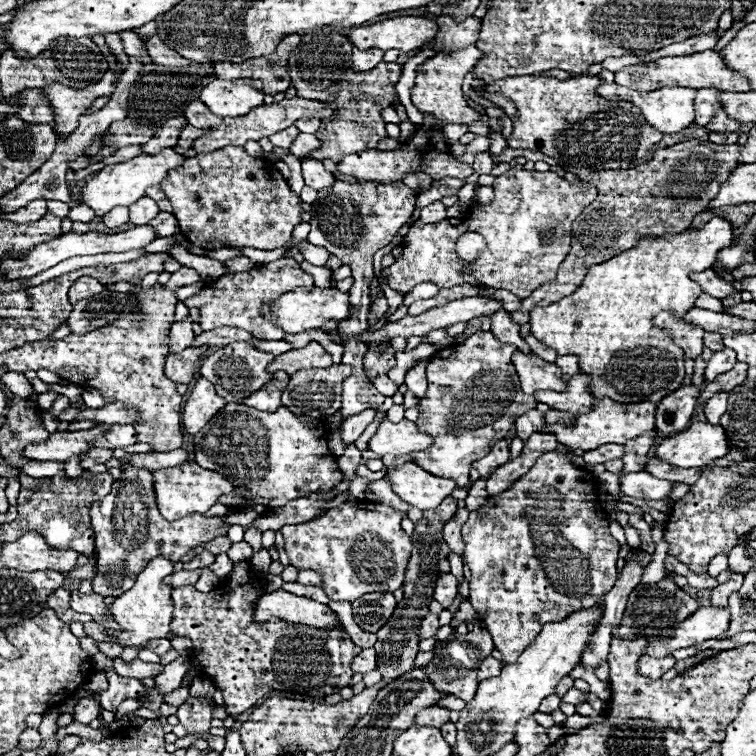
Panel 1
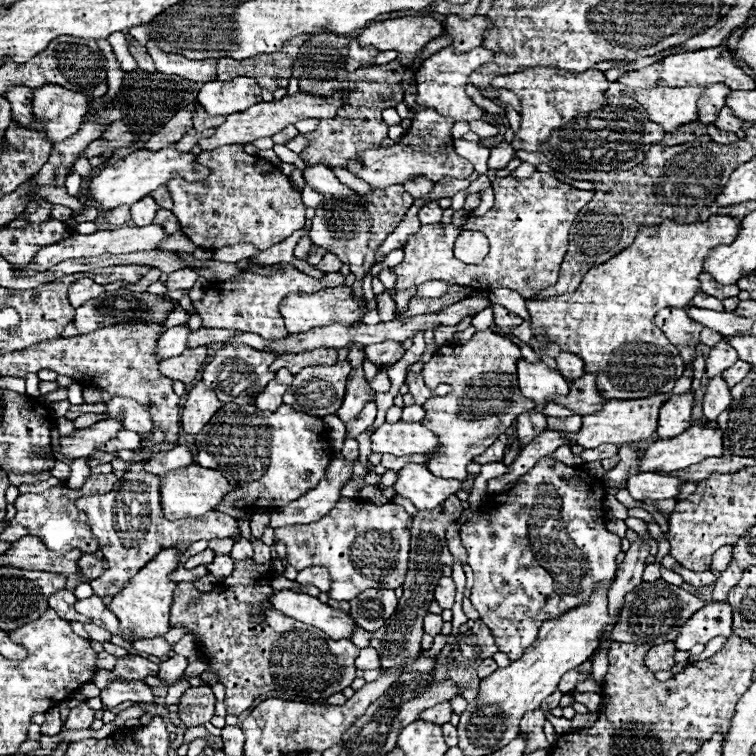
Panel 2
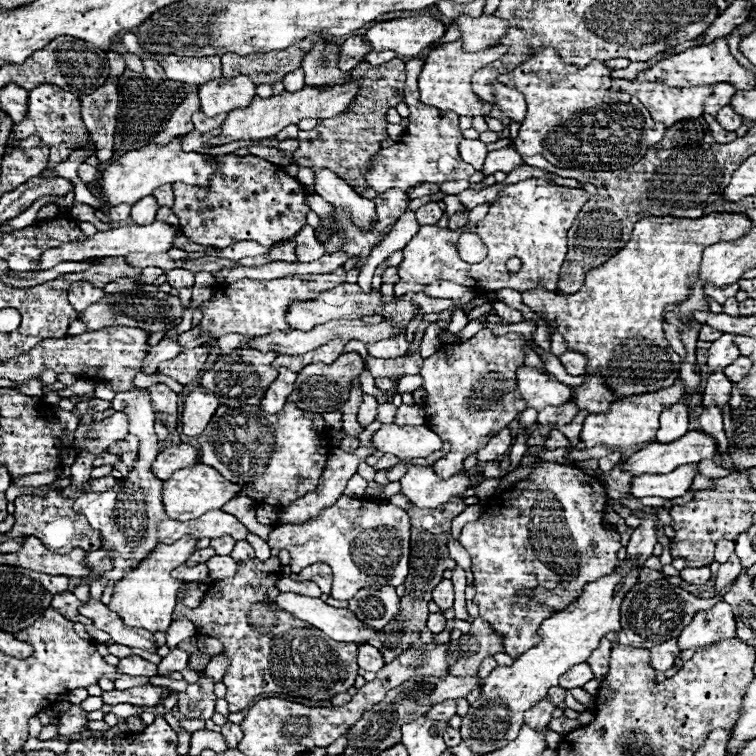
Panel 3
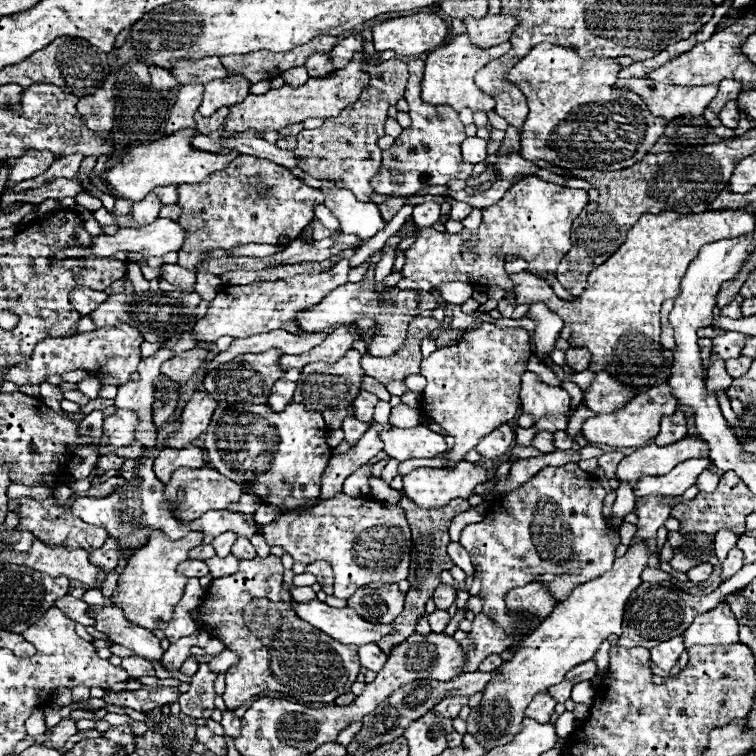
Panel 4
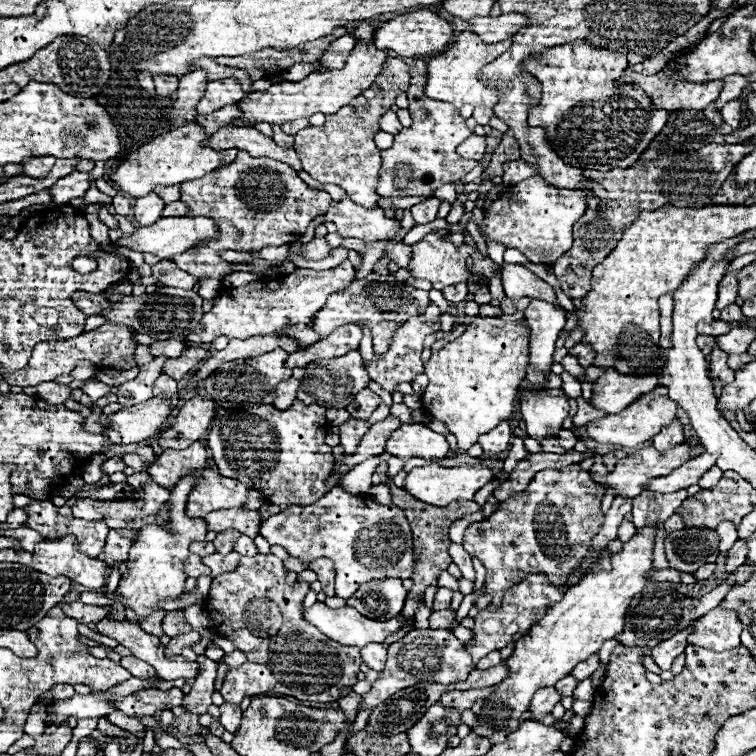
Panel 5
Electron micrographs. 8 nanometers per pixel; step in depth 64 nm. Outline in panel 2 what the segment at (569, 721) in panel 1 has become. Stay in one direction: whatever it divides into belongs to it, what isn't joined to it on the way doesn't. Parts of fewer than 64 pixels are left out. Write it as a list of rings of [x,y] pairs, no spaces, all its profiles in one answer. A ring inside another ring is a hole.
[[[596,712],[576,714],[576,716],[572,718],[572,730],[580,730],[580,728],[584,728],[584,726],[588,726],[588,724],[594,724],[594,720],[596,720]]]

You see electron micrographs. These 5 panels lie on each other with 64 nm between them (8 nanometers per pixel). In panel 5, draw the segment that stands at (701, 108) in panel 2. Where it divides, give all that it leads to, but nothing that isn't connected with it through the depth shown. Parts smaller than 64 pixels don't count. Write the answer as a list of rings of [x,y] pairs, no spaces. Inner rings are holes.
[[[728,76],[728,78],[724,78],[724,88],[722,88],[720,96],[718,96],[716,102],[714,102],[716,110],[720,110],[726,102],[740,98],[746,84],[748,84],[748,80],[744,80],[742,76]]]

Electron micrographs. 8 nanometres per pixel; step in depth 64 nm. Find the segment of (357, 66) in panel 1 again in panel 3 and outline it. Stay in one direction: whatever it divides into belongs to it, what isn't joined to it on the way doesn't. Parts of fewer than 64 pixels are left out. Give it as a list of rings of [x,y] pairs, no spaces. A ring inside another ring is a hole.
[[[352,36],[344,42],[340,52],[340,70],[348,72],[366,60],[366,54],[372,52],[372,46],[362,40],[362,36]]]

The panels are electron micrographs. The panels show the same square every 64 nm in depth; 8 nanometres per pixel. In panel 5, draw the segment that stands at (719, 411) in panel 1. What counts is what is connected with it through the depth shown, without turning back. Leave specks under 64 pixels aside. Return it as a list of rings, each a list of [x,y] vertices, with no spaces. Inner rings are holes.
[[[712,348],[710,352],[710,368],[708,368],[708,376],[712,382],[720,380],[722,384],[730,384],[734,380],[734,372],[728,368],[726,364],[728,356],[724,356],[724,352],[720,352],[720,348]]]

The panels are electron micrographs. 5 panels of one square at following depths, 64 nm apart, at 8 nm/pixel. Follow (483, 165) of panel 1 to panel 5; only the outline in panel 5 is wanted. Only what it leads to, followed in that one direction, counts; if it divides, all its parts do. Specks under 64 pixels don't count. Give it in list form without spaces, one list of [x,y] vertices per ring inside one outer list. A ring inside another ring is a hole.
[[[472,134],[470,138],[466,138],[460,146],[458,146],[458,154],[466,160],[482,160],[486,154],[486,138],[484,136],[476,136]]]

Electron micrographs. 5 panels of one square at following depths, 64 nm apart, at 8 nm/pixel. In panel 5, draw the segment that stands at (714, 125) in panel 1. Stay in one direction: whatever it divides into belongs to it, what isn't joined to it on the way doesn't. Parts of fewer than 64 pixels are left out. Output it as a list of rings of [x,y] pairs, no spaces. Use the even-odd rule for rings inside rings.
[[[732,100],[732,102],[728,102],[728,104],[720,110],[724,122],[730,124],[732,128],[738,128],[738,126],[740,126],[740,112],[742,112],[742,100]]]

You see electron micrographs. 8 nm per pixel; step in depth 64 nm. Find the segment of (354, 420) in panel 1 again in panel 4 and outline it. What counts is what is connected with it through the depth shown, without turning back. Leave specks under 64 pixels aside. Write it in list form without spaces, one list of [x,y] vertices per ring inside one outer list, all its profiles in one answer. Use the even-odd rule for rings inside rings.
[[[362,390],[358,394],[358,398],[354,400],[354,416],[360,420],[360,422],[372,422],[372,416],[374,416],[374,406],[378,404],[378,398],[366,390]]]

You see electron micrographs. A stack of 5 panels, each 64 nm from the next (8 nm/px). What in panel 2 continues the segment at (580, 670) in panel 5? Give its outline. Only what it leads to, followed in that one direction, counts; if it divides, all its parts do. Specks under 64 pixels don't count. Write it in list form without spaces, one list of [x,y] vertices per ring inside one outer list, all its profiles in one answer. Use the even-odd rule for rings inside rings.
[[[570,670],[570,672],[566,672],[566,674],[562,676],[562,680],[560,680],[560,684],[558,684],[558,690],[560,690],[562,694],[566,694],[566,692],[574,690],[574,686],[576,686],[580,680],[586,680],[586,674],[582,674],[582,672],[578,672],[578,670]]]

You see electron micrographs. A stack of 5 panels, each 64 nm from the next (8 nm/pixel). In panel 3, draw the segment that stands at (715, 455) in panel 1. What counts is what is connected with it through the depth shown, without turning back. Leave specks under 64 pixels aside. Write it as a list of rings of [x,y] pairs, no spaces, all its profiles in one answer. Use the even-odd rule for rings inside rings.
[[[700,430],[686,432],[680,440],[660,444],[650,442],[628,458],[624,470],[640,474],[668,474],[684,464],[696,464],[716,454],[716,440]]]

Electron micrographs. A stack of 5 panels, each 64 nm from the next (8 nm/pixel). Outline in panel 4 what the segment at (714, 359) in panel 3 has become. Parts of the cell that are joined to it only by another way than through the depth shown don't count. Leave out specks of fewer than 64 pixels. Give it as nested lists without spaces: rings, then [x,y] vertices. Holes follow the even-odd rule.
[[[726,332],[726,334],[718,336],[716,340],[712,340],[712,344],[714,344],[712,354],[714,354],[718,360],[738,358],[740,352],[742,352],[744,340],[746,340],[746,336],[740,334],[740,332]]]

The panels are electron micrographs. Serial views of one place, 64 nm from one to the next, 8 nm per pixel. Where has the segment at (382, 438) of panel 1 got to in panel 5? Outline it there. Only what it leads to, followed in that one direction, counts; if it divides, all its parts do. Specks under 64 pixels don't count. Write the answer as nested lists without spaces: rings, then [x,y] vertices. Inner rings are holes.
[[[424,424],[400,426],[386,440],[386,452],[400,458],[426,458],[426,460],[442,460],[448,456],[448,442],[444,434],[430,430]]]

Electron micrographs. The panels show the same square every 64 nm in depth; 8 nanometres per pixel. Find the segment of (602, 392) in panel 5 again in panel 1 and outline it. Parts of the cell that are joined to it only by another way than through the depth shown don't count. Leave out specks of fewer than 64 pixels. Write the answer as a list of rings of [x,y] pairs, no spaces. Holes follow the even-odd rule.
[[[576,374],[568,380],[566,392],[536,392],[534,398],[542,404],[548,404],[554,410],[570,412],[570,414],[588,414],[594,406],[594,396],[588,392],[590,376]]]

